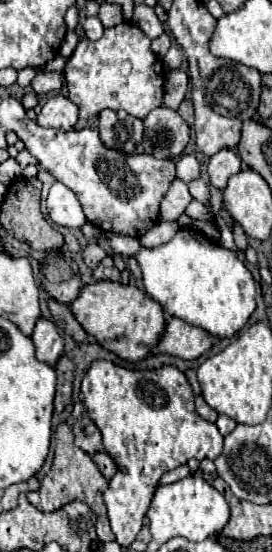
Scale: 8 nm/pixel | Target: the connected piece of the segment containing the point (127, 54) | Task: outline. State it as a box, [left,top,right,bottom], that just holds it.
[66,22,164,119]

